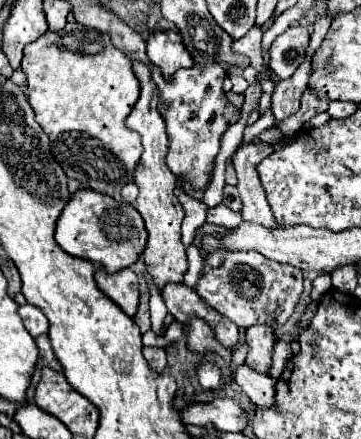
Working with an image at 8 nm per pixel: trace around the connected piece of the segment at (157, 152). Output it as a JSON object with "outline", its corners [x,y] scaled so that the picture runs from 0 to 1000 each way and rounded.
{"outline":[[[368,139],[368,153],[374,153],[380,180],[391,185],[391,221],[385,221],[374,248],[363,253],[363,262],[352,267],[346,285],[357,294],[380,298],[396,321],[396,353],[374,385],[374,417],[385,426],[385,449],[374,458],[374,472],[391,485],[407,531],[413,531],[413,549],[396,572],[396,595],[407,604],[413,626],[424,631],[429,654],[446,667],[463,645],[507,645],[507,626],[518,617],[512,558],[501,554],[501,503],[512,494],[512,481],[507,481],[507,467],[496,462],[496,453],[479,444],[485,399],[468,390],[468,380],[457,371],[463,308],[457,308],[457,276],[435,253],[435,230],[440,230],[435,198],[418,185],[418,166],[396,144]]]}

